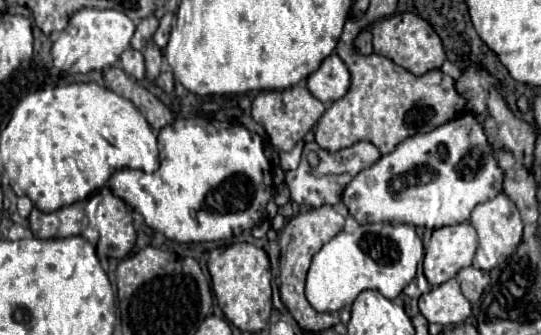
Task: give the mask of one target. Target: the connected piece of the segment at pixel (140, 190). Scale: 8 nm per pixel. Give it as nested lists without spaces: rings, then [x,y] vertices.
[[[195,116],[167,124],[165,128],[161,128],[157,138],[161,166],[153,176],[139,170],[123,168],[117,170],[109,180],[113,194],[123,198],[133,210],[137,210],[149,228],[163,232],[169,240],[191,244],[233,238],[263,220],[263,210],[267,208],[267,202],[271,200],[273,192],[273,176],[271,162],[263,152],[263,142],[259,134],[249,132],[241,124],[217,122],[207,120],[203,116]]]

